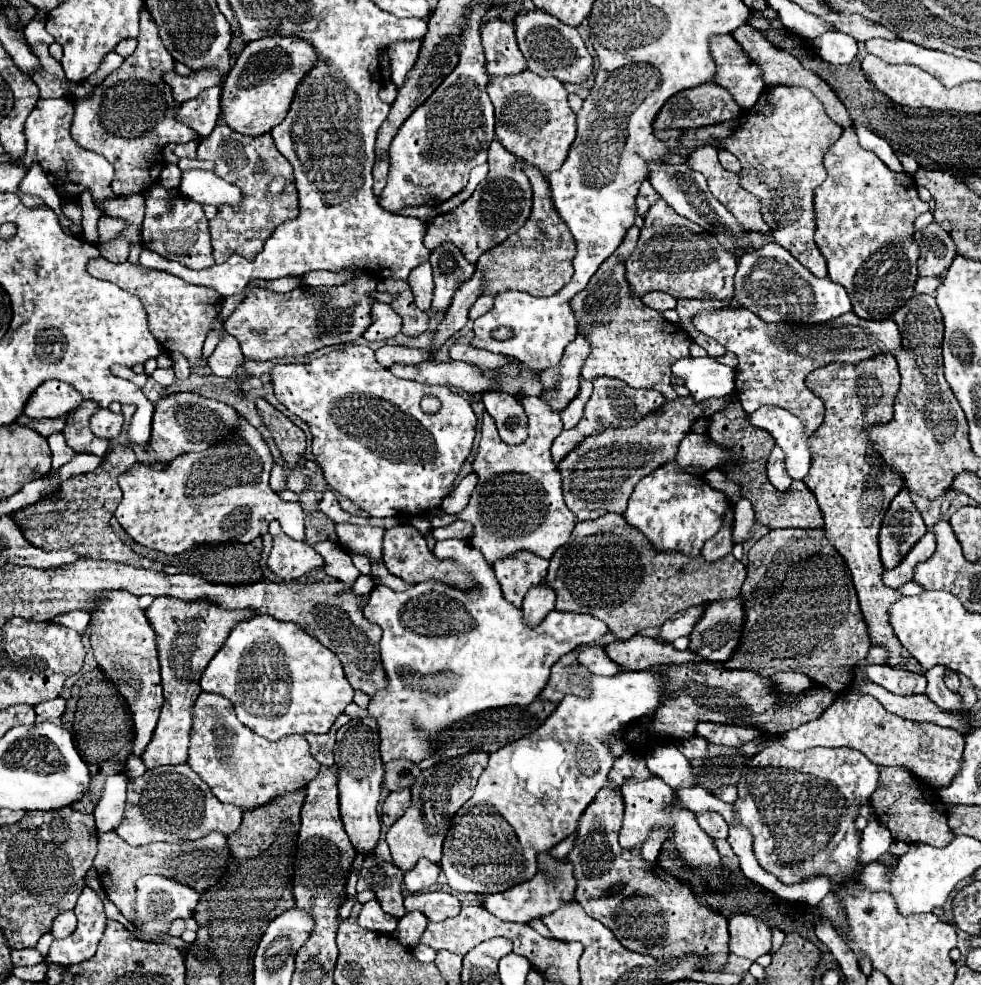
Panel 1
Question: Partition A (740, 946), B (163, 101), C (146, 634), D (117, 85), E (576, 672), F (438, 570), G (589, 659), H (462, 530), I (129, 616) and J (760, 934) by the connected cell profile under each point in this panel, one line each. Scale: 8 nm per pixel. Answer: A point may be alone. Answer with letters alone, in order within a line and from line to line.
A J
B D
C I
E
F
G
H

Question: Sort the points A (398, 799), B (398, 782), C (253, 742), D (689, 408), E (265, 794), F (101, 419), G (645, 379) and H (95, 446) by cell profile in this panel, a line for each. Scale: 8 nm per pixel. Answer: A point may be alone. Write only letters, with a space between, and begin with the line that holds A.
A
B
C E
D
F
G
H

